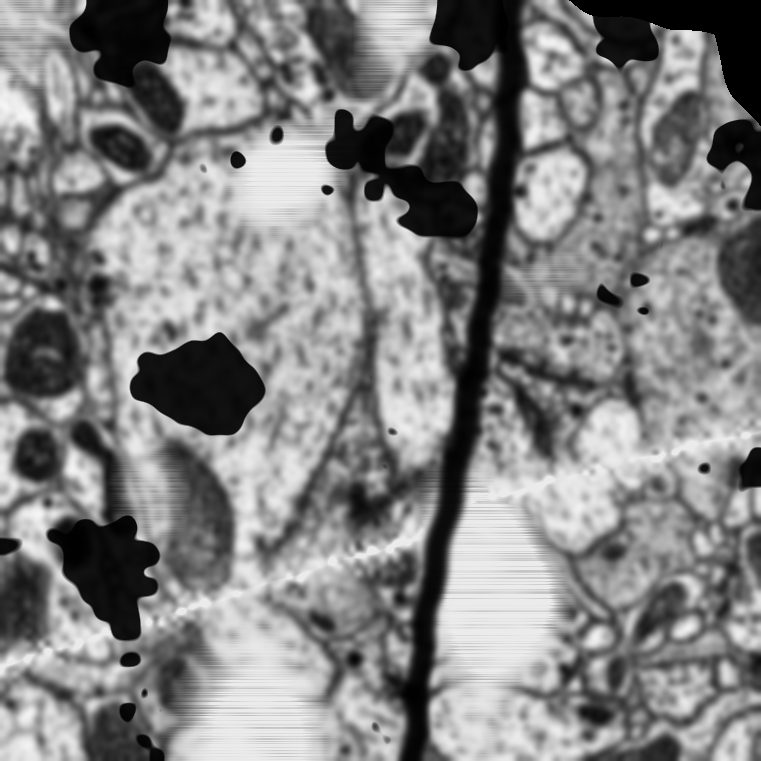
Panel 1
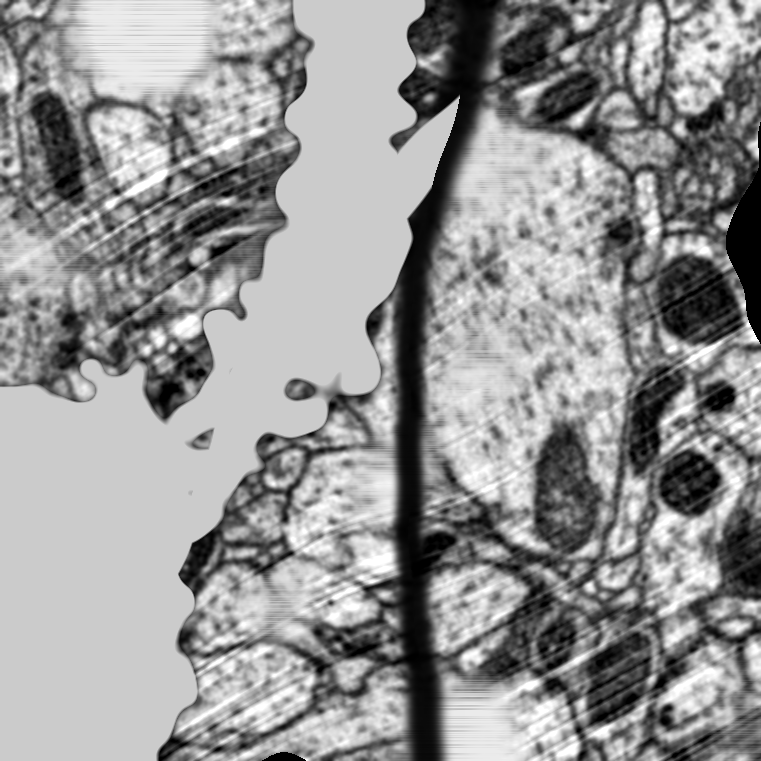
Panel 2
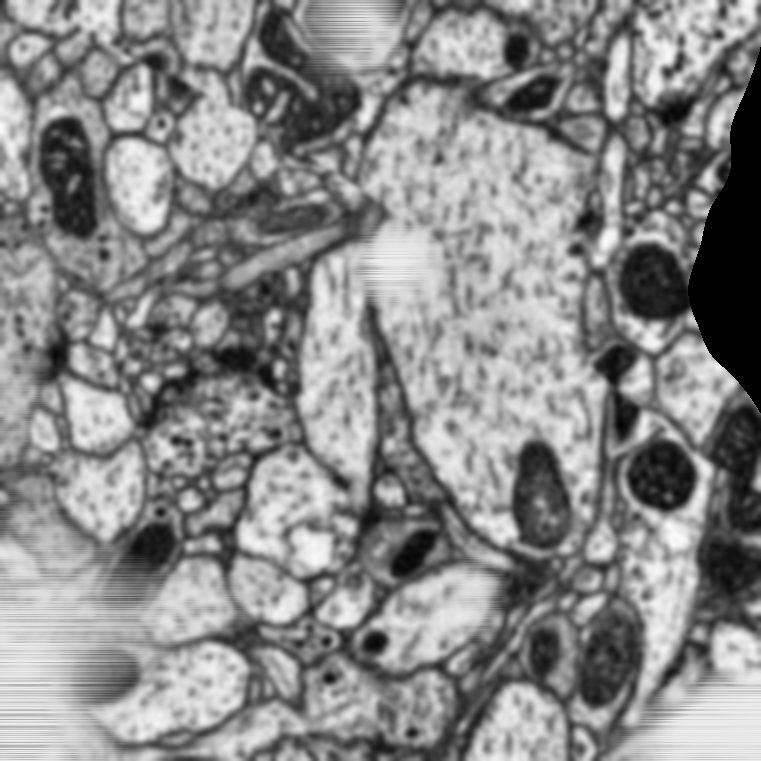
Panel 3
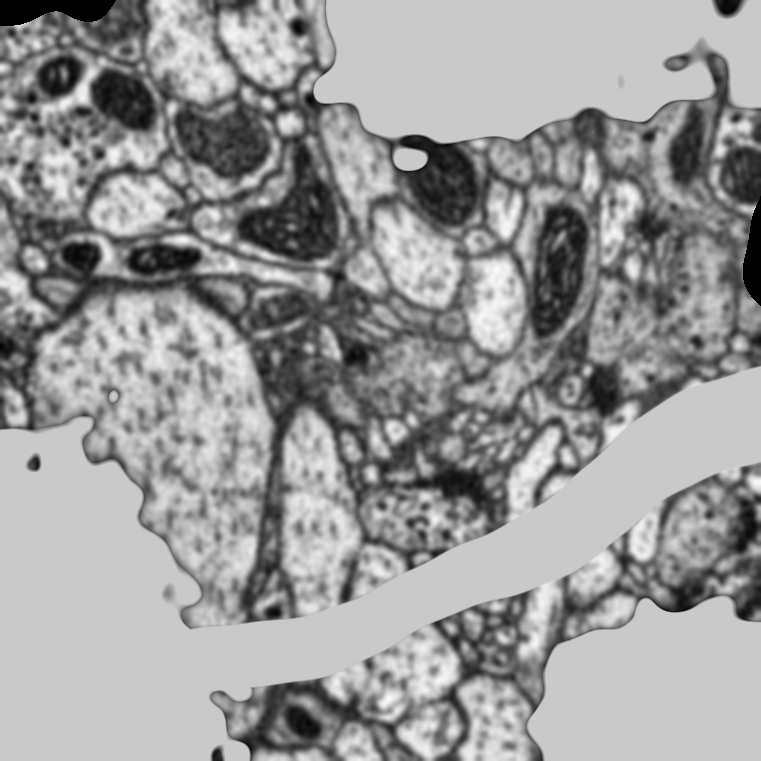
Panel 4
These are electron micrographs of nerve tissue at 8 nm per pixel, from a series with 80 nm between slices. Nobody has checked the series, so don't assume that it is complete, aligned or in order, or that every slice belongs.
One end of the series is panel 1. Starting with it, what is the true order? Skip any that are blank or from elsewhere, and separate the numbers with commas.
1, 2, 3, 4

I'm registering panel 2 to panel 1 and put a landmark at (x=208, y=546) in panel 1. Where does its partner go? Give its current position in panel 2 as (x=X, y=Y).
(x=557, y=499)

